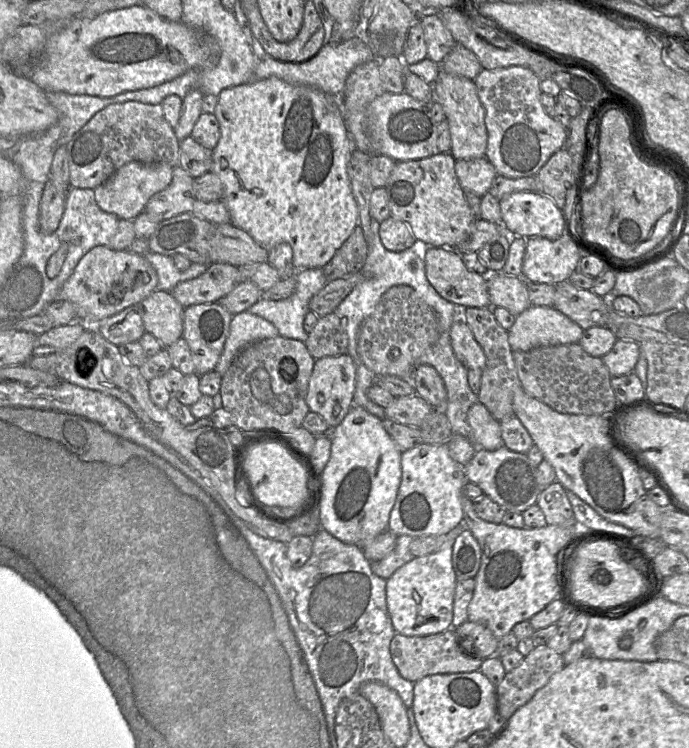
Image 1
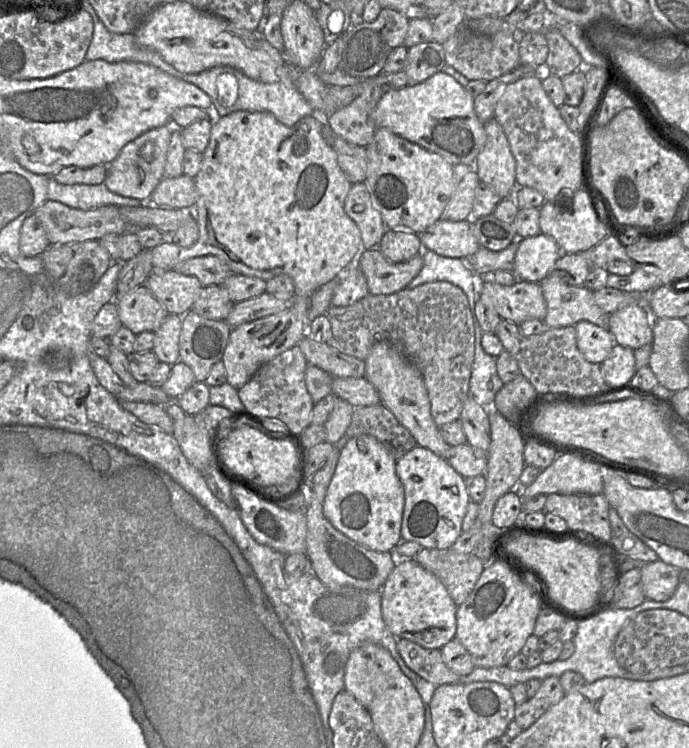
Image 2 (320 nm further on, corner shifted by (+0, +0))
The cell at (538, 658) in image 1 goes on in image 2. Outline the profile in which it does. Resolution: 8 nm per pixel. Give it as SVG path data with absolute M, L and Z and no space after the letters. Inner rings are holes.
M546 677L541 680L539 690L532 698L527 699L520 705L516 705L514 721L522 730L526 730L550 707L557 704L565 694L566 692L561 685L560 677Z

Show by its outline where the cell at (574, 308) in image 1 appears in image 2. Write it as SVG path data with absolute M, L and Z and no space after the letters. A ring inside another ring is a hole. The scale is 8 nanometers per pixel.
M628 305L609 316L608 331L614 341L633 350L652 344L653 328L649 325L647 310L639 305Z

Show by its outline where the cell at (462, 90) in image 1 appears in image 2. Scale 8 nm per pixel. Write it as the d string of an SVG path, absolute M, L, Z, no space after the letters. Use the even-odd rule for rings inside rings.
M494 119L484 123L486 142L474 166L478 179L490 186L502 199L516 189L515 158L501 125Z

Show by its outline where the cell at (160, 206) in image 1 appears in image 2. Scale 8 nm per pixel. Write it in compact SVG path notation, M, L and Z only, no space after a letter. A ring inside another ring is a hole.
M47 200L33 213L45 229L50 245L74 242L99 241L107 234L121 235L130 229L122 218L117 206L103 205L92 210L71 208L60 202Z

